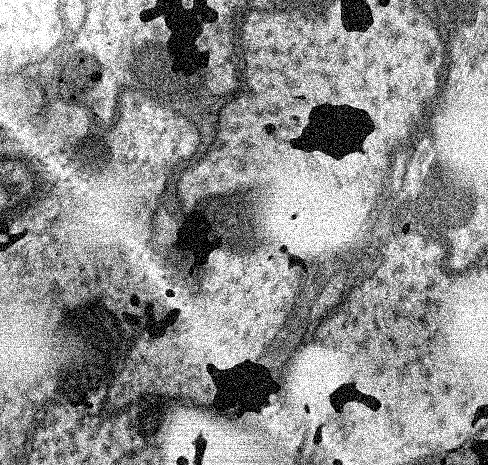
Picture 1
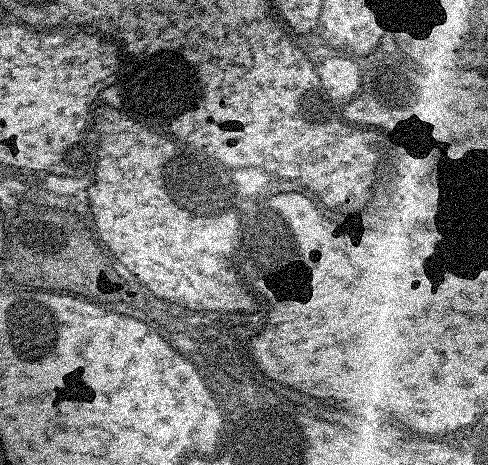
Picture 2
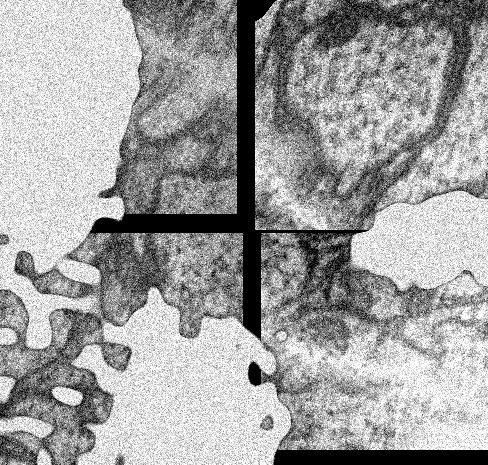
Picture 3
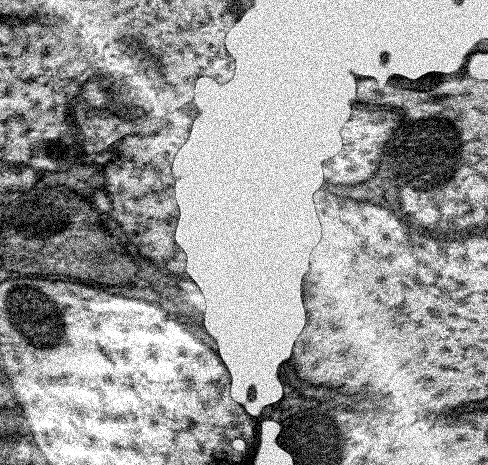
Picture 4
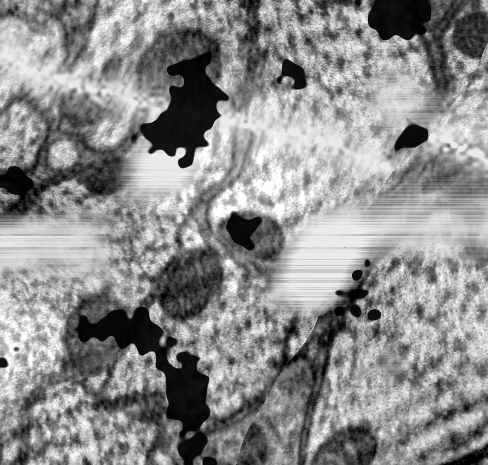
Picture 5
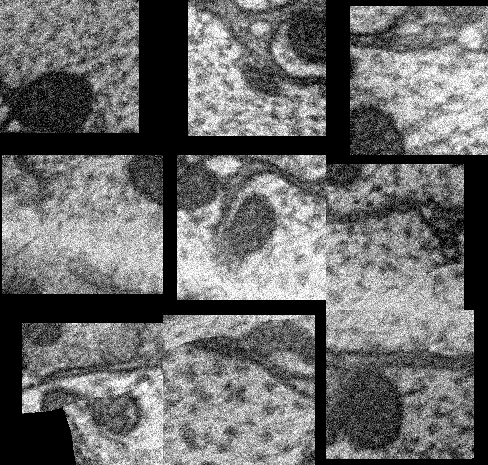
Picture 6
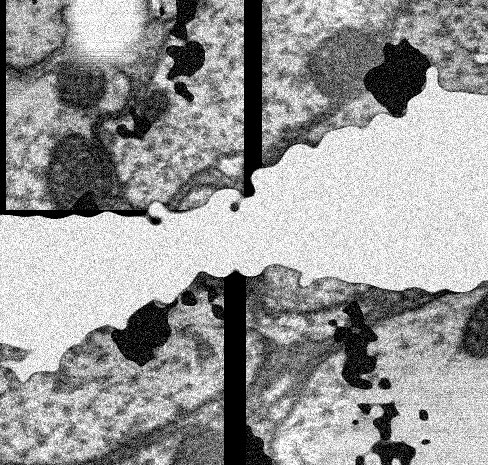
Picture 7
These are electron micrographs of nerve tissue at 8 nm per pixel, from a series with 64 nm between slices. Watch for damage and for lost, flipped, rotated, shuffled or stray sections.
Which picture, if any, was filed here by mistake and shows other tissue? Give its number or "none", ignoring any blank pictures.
3

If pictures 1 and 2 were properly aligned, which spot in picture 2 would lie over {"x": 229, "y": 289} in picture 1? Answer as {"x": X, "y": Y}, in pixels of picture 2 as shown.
{"x": 197, "y": 241}

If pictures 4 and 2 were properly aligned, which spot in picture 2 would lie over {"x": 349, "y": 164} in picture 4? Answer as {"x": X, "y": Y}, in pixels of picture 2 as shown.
{"x": 348, "y": 193}

